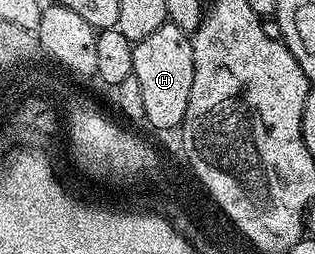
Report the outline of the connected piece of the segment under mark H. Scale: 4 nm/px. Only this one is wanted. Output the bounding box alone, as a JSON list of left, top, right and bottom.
[133,22,193,130]

